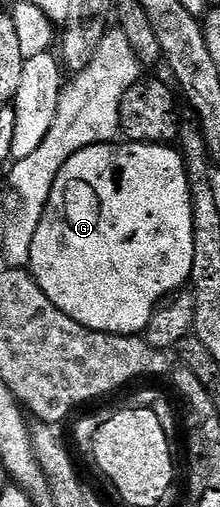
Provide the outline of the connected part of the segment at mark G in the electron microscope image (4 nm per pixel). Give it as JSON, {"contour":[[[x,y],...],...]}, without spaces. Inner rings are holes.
{"contour":[[[134,141],[118,144],[107,143],[81,149],[76,151],[76,155],[72,155],[72,159],[68,159],[68,163],[64,163],[64,167],[60,167],[46,209],[36,227],[36,235],[32,239],[28,269],[35,283],[43,289],[44,295],[51,300],[51,303],[64,315],[82,324],[84,328],[94,332],[138,335],[145,330],[148,319],[152,319],[155,309],[171,295],[179,292],[190,279],[194,254],[190,176],[186,173],[186,163],[182,160],[181,152],[169,144],[146,144]]]}

